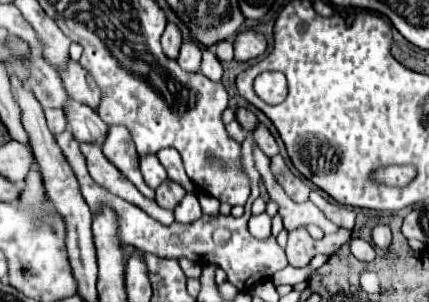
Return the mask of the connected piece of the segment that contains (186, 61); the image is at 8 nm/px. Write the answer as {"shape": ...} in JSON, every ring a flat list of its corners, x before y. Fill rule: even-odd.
{"shape":[[185,41,181,45,181,53,177,57,177,63,181,69,185,69,189,73,197,73,199,65,201,65,201,49,195,43]]}

